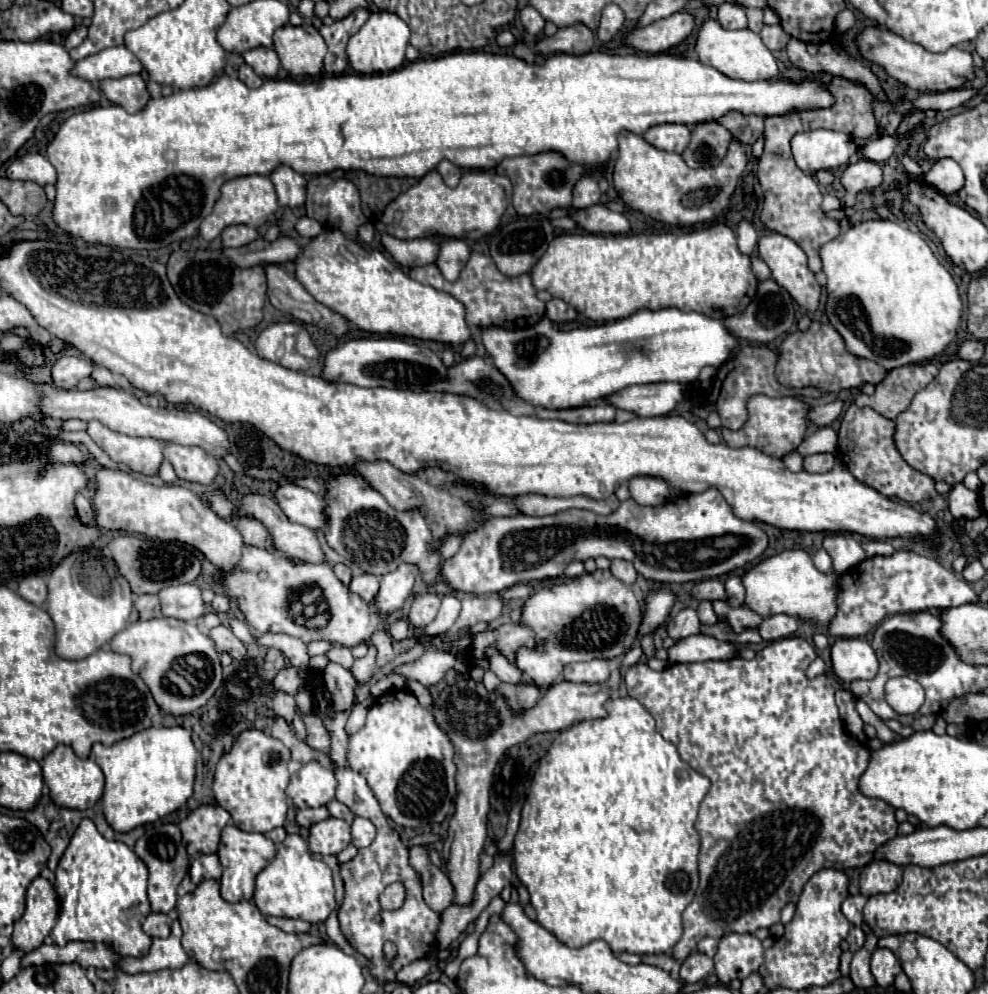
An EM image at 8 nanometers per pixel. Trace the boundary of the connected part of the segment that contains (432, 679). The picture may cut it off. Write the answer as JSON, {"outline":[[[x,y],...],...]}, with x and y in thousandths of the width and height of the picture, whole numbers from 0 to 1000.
{"outline":[[[438,651],[424,663],[402,669],[398,673],[398,677],[416,681],[416,683],[424,685],[426,689],[436,691],[436,689],[442,689],[450,681],[450,677],[459,671],[459,667],[461,667],[461,661],[456,657],[450,657],[450,655],[444,655]]]}

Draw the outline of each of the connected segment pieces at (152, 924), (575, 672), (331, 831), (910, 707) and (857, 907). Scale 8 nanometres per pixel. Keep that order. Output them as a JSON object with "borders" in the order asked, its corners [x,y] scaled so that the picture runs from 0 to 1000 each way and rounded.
{"borders":[[[[151,919],[145,929],[145,937],[151,943],[167,945],[167,943],[171,943],[171,937],[173,937],[173,925],[167,919]]],[[[612,663],[576,667],[570,673],[570,681],[572,685],[580,685],[580,687],[612,687],[616,683],[616,671]]],[[[333,822],[313,832],[313,854],[319,860],[341,860],[355,848],[353,830],[347,824]]],[[[906,681],[896,689],[898,707],[912,719],[928,717],[936,705],[934,691],[922,681]]],[[[859,900],[853,906],[853,921],[863,929],[863,931],[871,931],[873,929],[873,910],[878,908],[878,902],[873,900]]]]}

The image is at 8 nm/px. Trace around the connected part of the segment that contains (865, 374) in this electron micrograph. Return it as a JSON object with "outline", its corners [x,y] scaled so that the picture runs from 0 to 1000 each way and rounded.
{"outline":[[[821,325],[817,333],[805,333],[795,339],[788,349],[790,359],[784,371],[786,383],[801,391],[827,389],[833,395],[847,395],[859,389],[871,389],[876,385],[888,387],[896,381],[898,373],[880,361],[871,361],[861,357],[855,351],[855,343],[839,325]]]}

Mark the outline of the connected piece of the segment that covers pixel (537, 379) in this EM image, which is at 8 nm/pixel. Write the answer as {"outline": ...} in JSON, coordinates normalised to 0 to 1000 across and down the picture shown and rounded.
{"outline":[[[683,309],[657,313],[649,311],[639,319],[578,333],[566,333],[554,319],[535,331],[513,333],[505,329],[487,333],[489,347],[499,359],[501,369],[517,383],[521,397],[537,407],[552,411],[580,411],[600,403],[612,403],[618,395],[633,391],[635,387],[689,383],[701,385],[712,369],[728,369],[748,353],[746,339],[734,329],[730,321],[720,321],[712,315],[689,313]]]}

